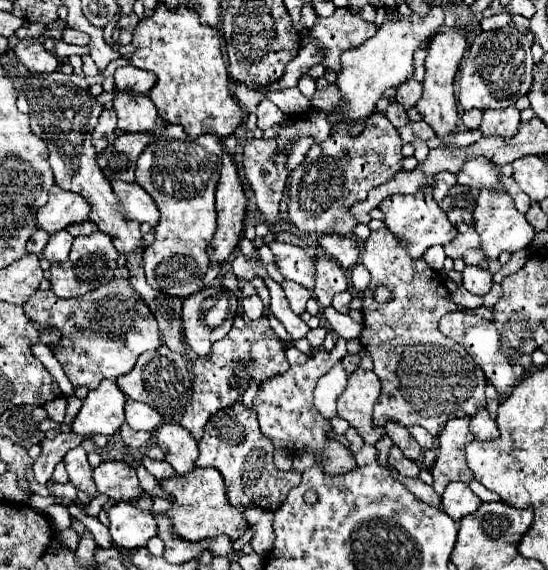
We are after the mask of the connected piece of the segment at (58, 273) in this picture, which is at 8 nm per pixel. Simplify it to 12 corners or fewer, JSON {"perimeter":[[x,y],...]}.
{"perimeter":[[103,231],[75,237],[51,263],[51,291],[83,297],[113,281],[119,253]]}

